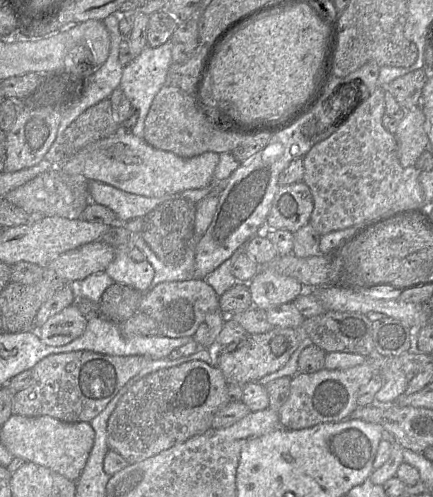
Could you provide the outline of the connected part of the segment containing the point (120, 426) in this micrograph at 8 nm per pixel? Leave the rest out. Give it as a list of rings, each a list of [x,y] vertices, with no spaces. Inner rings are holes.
[[[190,361],[143,377],[109,416],[108,448],[133,464],[206,432],[212,428],[216,412],[229,402],[227,385],[221,370],[203,361]]]

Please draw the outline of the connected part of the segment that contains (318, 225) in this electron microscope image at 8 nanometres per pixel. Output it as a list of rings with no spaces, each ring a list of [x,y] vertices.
[[[379,85],[366,100],[359,103],[358,108],[345,124],[327,139],[315,144],[303,157],[302,182],[310,189],[313,199],[309,224],[320,235],[363,225],[394,210],[395,191],[402,179],[404,168],[399,162],[395,135],[390,134],[382,125],[382,117],[385,114],[385,90],[386,87]]]

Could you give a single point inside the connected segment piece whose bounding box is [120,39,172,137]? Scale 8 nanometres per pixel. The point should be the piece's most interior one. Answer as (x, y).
(142, 79)

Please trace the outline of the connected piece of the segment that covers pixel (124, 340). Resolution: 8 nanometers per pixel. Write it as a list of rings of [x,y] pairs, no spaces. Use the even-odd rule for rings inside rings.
[[[90,315],[87,317],[87,326],[84,333],[79,336],[78,338],[74,339],[72,342],[65,345],[65,350],[59,353],[53,354],[60,354],[60,353],[68,353],[74,351],[92,351],[96,353],[111,355],[111,356],[134,356],[134,355],[141,355],[151,358],[152,360],[164,359],[167,358],[168,355],[176,348],[186,345],[191,340],[194,340],[192,337],[180,337],[180,338],[170,338],[165,336],[127,336],[123,335],[118,325],[108,319],[100,315]]]

